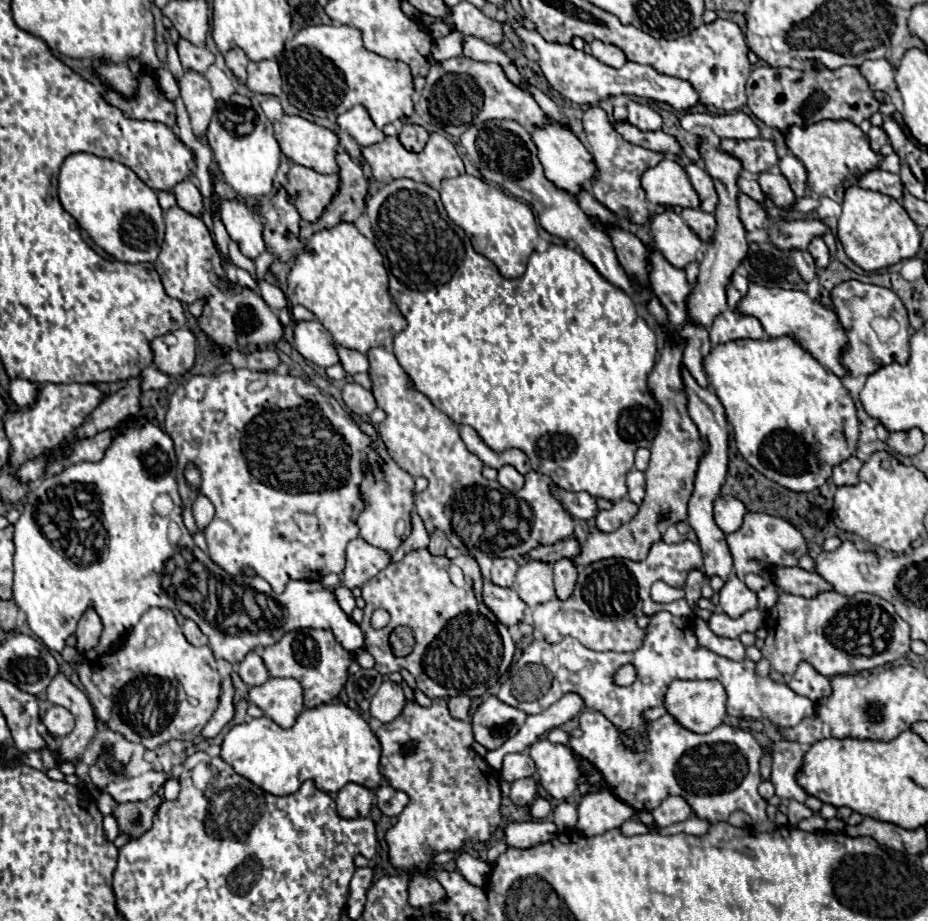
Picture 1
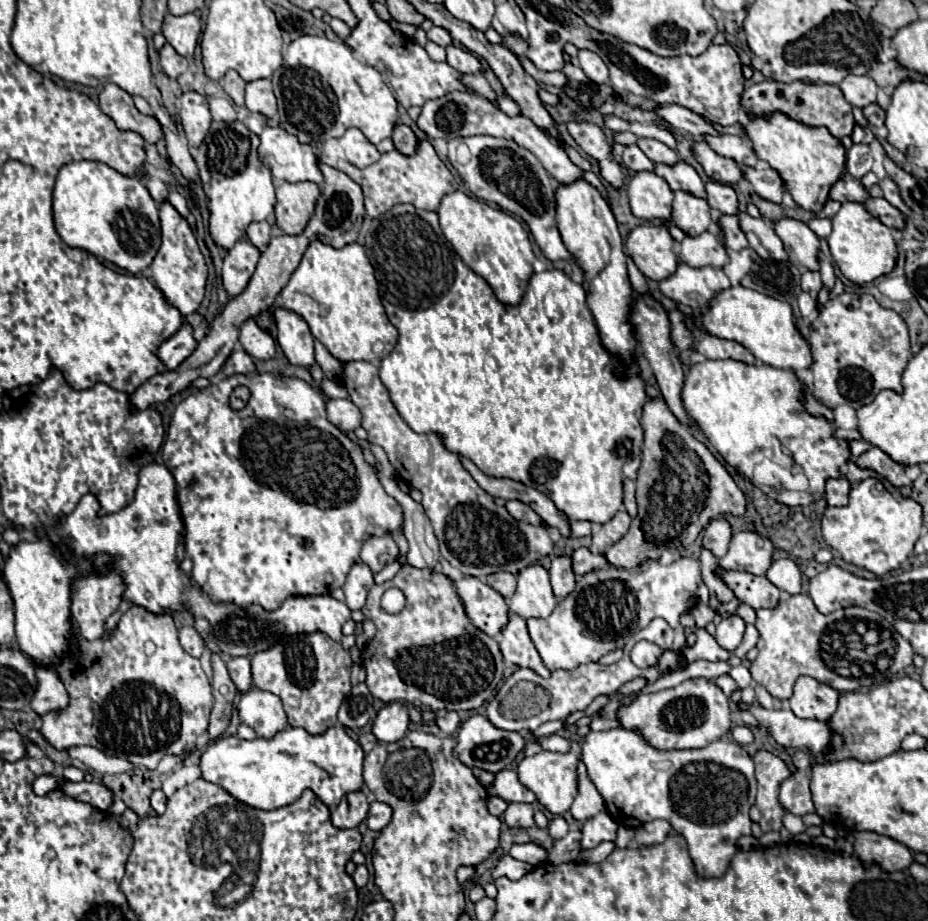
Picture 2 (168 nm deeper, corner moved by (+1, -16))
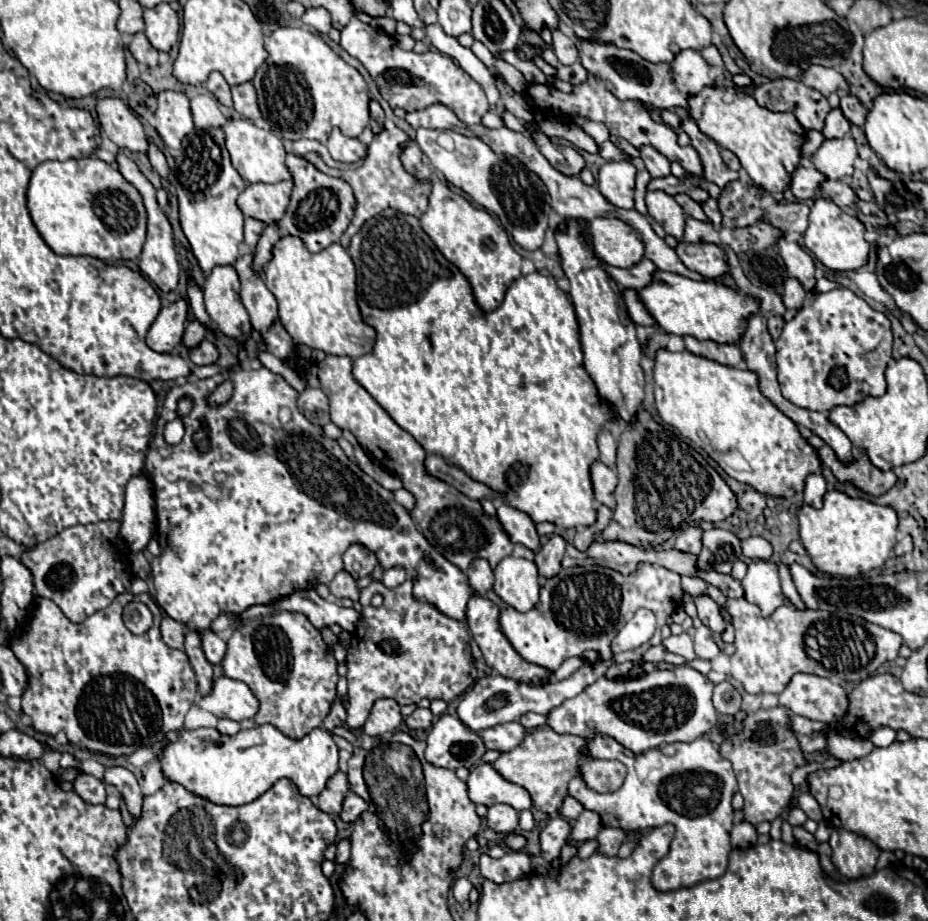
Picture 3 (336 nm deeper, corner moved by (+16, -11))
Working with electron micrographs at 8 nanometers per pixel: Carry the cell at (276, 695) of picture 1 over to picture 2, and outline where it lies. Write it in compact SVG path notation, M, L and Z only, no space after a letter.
M251 688L249 692L241 694L237 714L239 720L251 726L261 738L271 738L287 728L287 716L283 712L281 700L275 694L263 692L259 688Z

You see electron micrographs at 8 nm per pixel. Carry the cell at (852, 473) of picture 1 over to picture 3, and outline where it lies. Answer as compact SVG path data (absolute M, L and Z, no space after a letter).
M808 475L804 489L804 503L820 509L824 505L824 493L826 493L826 479L822 475Z

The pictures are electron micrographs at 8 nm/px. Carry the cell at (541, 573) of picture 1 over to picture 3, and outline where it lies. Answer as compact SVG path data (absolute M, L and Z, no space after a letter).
M506 557L494 569L496 595L516 611L530 611L538 603L538 569L534 561Z

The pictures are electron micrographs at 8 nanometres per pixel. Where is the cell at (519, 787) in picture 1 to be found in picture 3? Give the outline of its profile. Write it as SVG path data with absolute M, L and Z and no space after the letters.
M492 805L488 809L486 823L498 833L514 833L514 829L518 827L518 811L508 805Z

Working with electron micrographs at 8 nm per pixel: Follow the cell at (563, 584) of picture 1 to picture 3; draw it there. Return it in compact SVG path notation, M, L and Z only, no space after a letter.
M552 535L548 539L548 543L542 545L536 551L534 563L536 563L538 573L540 573L542 579L552 579L552 575L556 575L560 571L560 561L562 561L562 555L564 555L564 547L566 547L566 541L558 535Z

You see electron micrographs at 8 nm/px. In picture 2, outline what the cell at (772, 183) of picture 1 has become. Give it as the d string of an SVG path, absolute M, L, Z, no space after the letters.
M783 218L773 224L773 230L781 238L783 248L795 266L811 272L819 270L819 238L807 224L793 218Z

